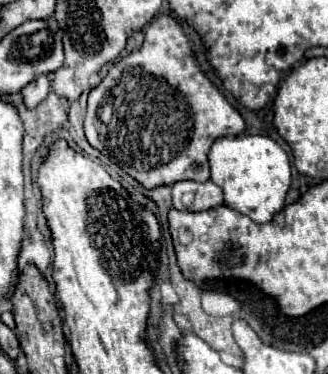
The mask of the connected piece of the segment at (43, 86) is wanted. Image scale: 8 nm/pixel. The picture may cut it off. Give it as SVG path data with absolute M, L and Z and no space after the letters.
M41 75L39 79L35 79L27 87L23 87L21 95L23 95L23 105L27 109L37 107L49 95L49 79L45 75Z

